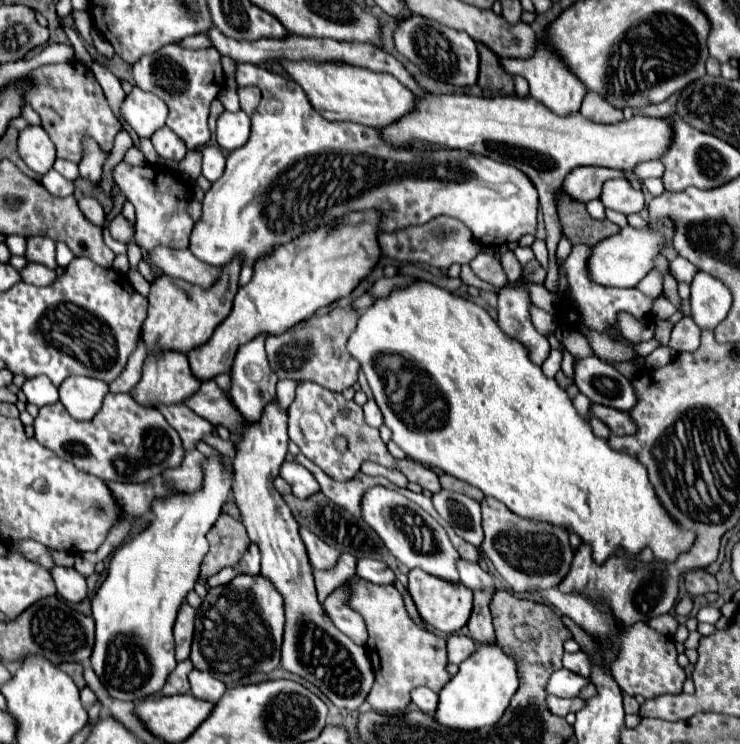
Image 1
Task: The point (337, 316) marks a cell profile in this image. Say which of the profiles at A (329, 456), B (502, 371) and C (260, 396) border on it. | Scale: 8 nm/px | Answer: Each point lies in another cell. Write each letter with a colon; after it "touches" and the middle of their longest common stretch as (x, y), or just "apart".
A: touches (320, 385)
B: touches (348, 340)
C: touches (268, 359)

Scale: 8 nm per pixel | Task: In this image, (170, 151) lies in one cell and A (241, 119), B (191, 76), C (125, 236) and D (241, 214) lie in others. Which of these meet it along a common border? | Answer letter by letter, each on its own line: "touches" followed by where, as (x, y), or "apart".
A: apart
B: touches (177, 136)
C: apart
D: apart

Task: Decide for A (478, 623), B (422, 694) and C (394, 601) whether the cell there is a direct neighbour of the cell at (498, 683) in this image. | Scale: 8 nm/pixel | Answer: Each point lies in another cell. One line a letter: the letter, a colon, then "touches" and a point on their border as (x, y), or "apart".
A: touches (486, 642)
B: touches (437, 704)
C: touches (444, 685)

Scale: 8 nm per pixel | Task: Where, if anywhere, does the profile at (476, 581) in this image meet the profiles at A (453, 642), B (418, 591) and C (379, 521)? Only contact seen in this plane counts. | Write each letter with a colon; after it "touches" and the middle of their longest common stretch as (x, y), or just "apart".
A: apart
B: touches (466, 586)
C: touches (457, 570)

